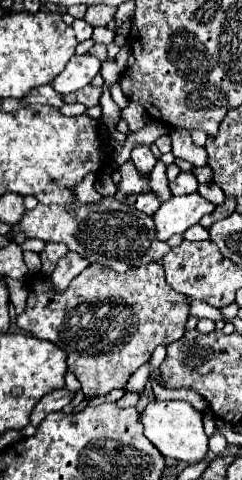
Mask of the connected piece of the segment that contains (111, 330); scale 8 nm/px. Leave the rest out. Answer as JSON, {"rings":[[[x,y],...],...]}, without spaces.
{"rings":[[[91,263],[85,271],[71,281],[65,293],[53,293],[49,287],[49,277],[37,275],[29,281],[29,299],[21,315],[17,315],[17,325],[31,335],[53,341],[59,349],[67,353],[69,371],[81,381],[81,391],[91,395],[107,395],[117,387],[125,387],[129,377],[151,357],[157,345],[169,345],[183,337],[187,323],[187,305],[181,293],[175,293],[165,277],[163,267],[149,263],[145,267],[135,267],[127,273],[115,273],[103,265]]]}

